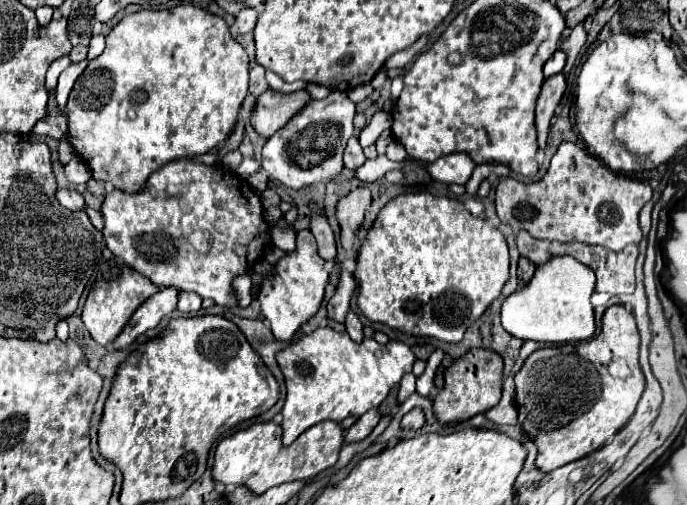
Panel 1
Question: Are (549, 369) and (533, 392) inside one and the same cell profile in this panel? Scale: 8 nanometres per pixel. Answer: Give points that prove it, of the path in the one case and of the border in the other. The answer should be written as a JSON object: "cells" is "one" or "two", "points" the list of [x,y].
{"cells":"one","points":[[542,382]]}

